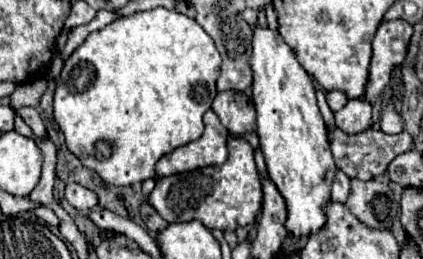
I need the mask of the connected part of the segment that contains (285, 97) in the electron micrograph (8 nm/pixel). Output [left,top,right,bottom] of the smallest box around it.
[248,26,336,236]

